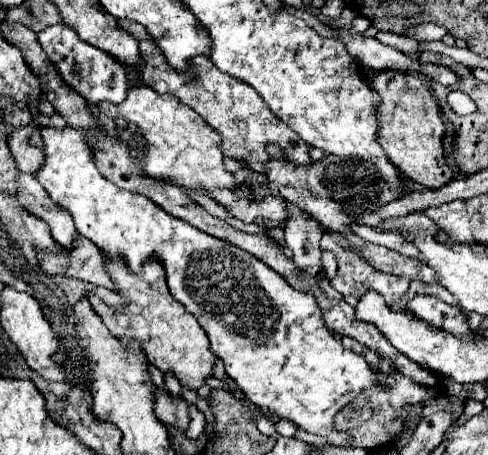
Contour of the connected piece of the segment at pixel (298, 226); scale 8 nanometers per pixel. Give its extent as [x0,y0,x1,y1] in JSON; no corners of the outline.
[285,203,323,277]

